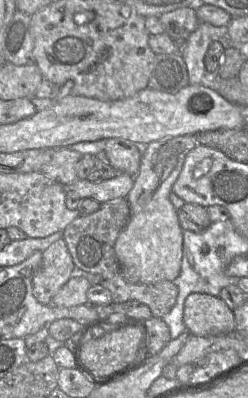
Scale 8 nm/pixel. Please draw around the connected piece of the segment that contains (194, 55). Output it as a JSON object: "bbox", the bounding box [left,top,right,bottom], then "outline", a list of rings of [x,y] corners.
{"bbox":[181,22,214,85],"outline":[[[200,22],[189,36],[186,45],[181,49],[181,55],[187,66],[190,85],[199,85],[205,80],[207,70],[204,58],[210,43],[214,41],[209,26],[212,25]]]}

